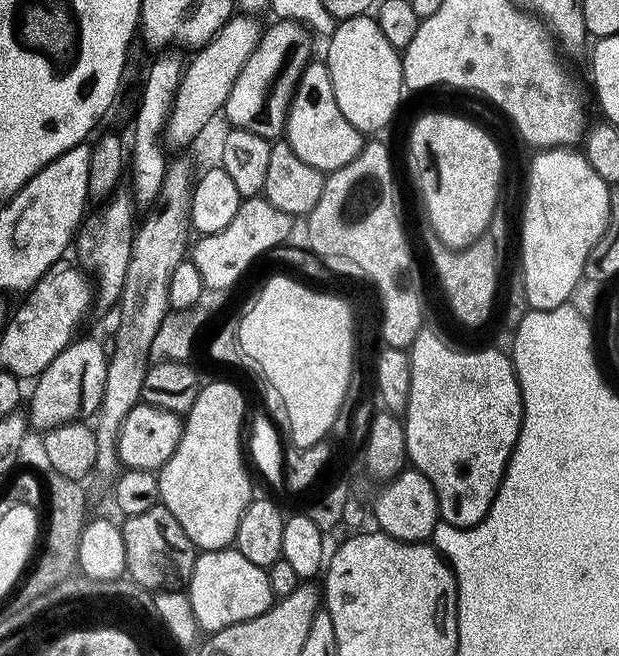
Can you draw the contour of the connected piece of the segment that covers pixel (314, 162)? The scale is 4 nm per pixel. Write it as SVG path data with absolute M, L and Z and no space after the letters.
M305 63L304 72L298 77L296 89L292 94L292 101L288 107L288 121L284 127L284 136L287 139L290 150L302 158L302 162L314 166L319 172L337 172L342 166L354 162L354 158L360 153L362 147L362 134L350 122L346 122L346 114L338 110L338 98L334 98L334 82L330 82L330 70L327 63Z

